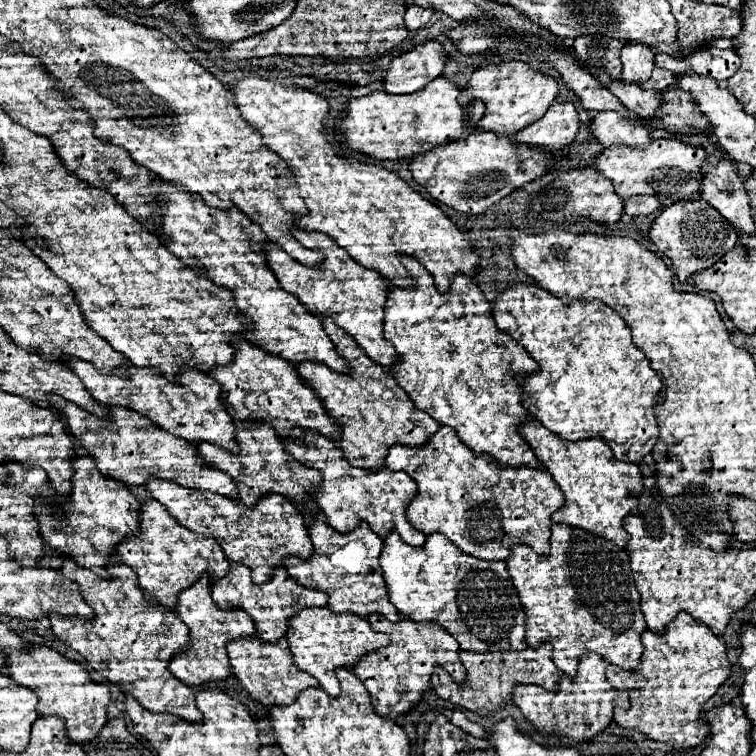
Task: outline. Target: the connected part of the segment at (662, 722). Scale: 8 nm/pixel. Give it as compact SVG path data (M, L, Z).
M679 612L663 632L641 632L643 656L641 666L635 672L615 668L607 664L607 680L617 690L629 692L631 708L617 708L613 720L623 728L635 728L647 734L651 740L661 740L675 750L699 746L709 728L699 718L703 704L717 692L717 688L729 676L729 662L725 644L703 622L691 620L687 612Z

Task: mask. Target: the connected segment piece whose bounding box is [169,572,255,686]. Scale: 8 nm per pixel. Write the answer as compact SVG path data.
M203 572L203 576L199 576L199 580L193 586L189 586L189 588L179 592L175 612L187 624L189 636L191 636L191 644L189 644L187 650L177 652L173 656L173 660L169 660L169 670L173 672L173 676L177 676L179 680L183 680L189 686L197 686L197 684L209 682L209 680L227 678L231 674L231 666L229 666L225 644L235 640L235 638L243 638L243 636L253 636L255 634L255 626L253 626L251 616L245 610L241 610L241 608L221 610L211 600L209 576L205 572Z

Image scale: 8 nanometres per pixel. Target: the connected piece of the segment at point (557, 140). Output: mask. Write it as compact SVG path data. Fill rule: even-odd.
M555 102L549 106L543 118L519 130L513 136L513 142L541 146L541 148L563 148L571 144L581 128L579 110L573 102Z

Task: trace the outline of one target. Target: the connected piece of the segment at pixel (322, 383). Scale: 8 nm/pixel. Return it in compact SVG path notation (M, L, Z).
M323 318L323 328L335 344L339 356L343 356L349 364L349 372L337 374L325 364L309 360L305 360L303 364L295 364L295 368L299 378L321 398L329 418L335 420L335 424L339 426L341 438L335 444L339 444L347 460L351 460L351 464L359 468L381 468L389 446L425 444L427 438L439 428L439 422L435 422L427 412L417 410L415 404L411 404L407 392L395 382L395 378L389 376L383 366L375 364L355 344L355 340L351 340L351 336L347 336L339 326L333 324L331 318Z

